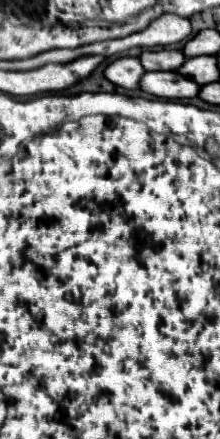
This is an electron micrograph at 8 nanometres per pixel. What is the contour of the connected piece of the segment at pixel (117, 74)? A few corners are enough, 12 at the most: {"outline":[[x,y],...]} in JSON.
{"outline":[[117,58],[103,76],[121,88],[139,88],[145,68],[135,58]]}

